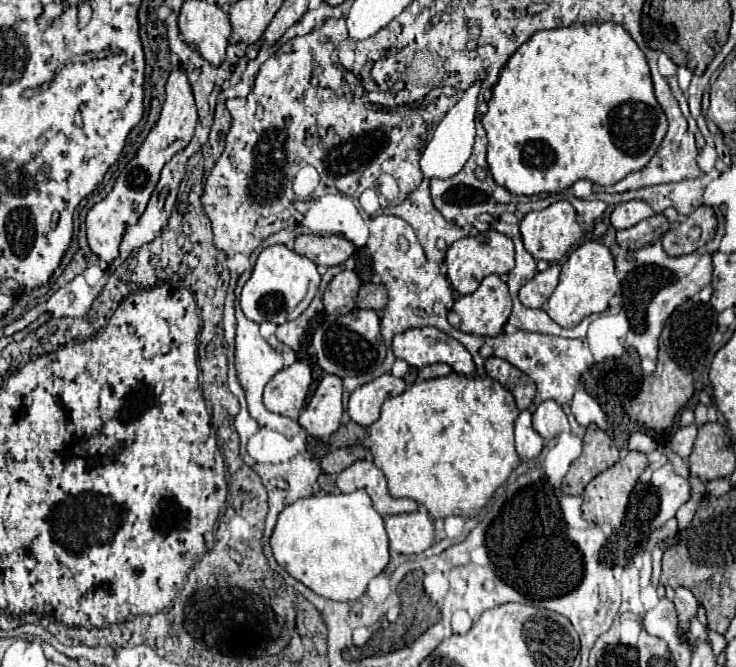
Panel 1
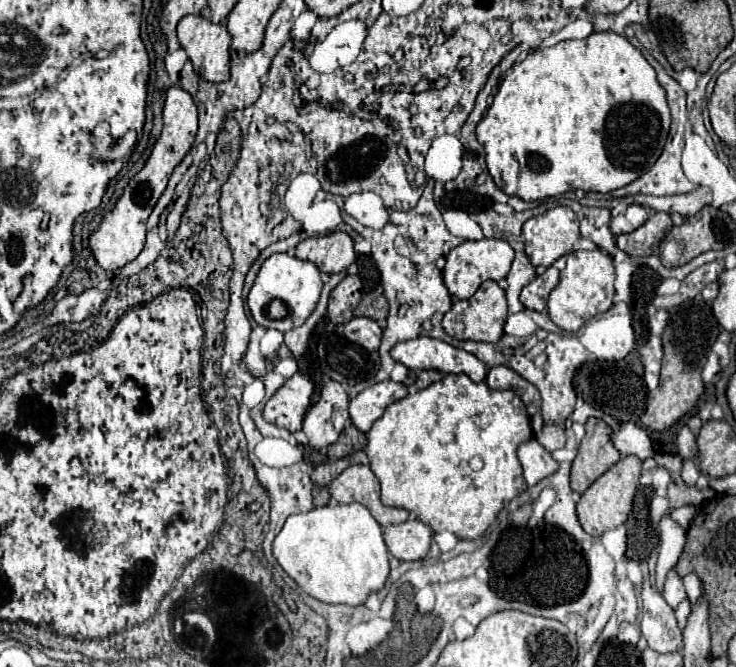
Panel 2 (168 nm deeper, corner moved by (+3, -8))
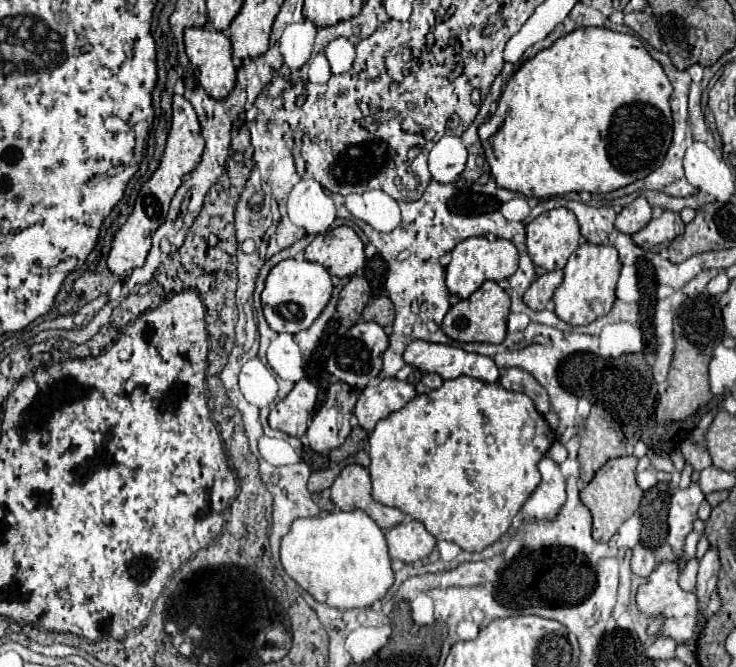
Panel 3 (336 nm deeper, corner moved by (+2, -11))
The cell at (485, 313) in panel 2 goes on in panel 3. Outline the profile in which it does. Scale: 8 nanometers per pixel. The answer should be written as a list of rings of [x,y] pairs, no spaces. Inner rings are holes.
[[[492,280],[484,282],[470,298],[454,304],[442,320],[442,330],[456,342],[492,342],[498,344],[506,338],[506,322],[510,312],[508,294]]]

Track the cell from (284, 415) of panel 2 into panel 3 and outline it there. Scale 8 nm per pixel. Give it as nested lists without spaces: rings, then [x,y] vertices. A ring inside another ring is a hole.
[[[303,378],[294,384],[292,392],[278,402],[270,412],[270,426],[290,436],[304,436],[308,420],[314,412],[318,398],[317,386]]]

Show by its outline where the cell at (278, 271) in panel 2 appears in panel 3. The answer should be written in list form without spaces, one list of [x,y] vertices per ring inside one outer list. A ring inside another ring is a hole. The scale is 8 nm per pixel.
[[[294,258],[282,260],[270,270],[262,292],[262,308],[266,322],[276,332],[296,334],[300,330],[306,330],[326,308],[330,296],[332,296],[332,280],[322,264],[306,260],[298,262]]]

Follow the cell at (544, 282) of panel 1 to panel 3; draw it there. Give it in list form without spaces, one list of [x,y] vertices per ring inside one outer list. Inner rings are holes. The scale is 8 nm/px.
[[[552,270],[546,272],[544,276],[536,278],[530,288],[524,292],[524,302],[526,306],[530,306],[532,310],[544,310],[548,300],[552,298],[554,290],[560,286],[562,282],[562,270]]]

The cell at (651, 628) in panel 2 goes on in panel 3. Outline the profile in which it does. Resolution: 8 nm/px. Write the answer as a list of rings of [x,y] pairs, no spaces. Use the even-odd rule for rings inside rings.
[[[638,542],[632,550],[632,572],[644,578],[644,576],[648,576],[648,572],[652,572],[654,566],[656,566],[656,560],[654,560],[652,550]]]

